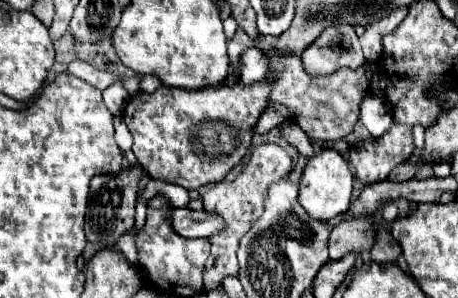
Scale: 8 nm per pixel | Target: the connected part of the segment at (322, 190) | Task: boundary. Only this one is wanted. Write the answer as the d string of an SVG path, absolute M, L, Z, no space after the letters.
M324 147L316 155L312 155L304 167L300 177L300 205L310 213L310 217L328 221L336 215L342 215L352 203L352 189L354 189L354 173L348 167L348 161L330 147Z

